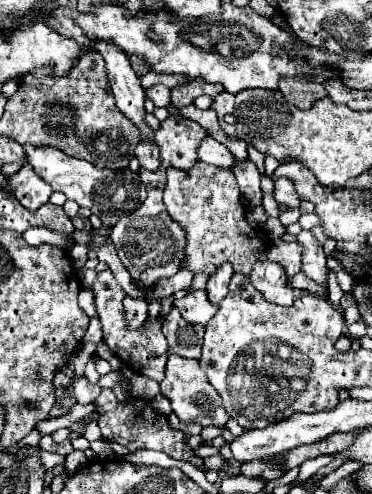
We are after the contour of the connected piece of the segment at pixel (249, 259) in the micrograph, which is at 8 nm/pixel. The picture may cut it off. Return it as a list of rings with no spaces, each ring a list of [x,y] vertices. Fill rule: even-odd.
[[[198,162],[190,172],[178,172],[170,168],[168,184],[164,188],[164,204],[180,228],[186,232],[184,260],[180,268],[186,268],[194,274],[204,272],[212,274],[218,264],[232,264],[234,272],[250,274],[258,260],[266,260],[268,238],[262,230],[254,228],[246,220],[246,204],[242,202],[240,188],[232,172],[226,168],[214,168],[212,164]]]

